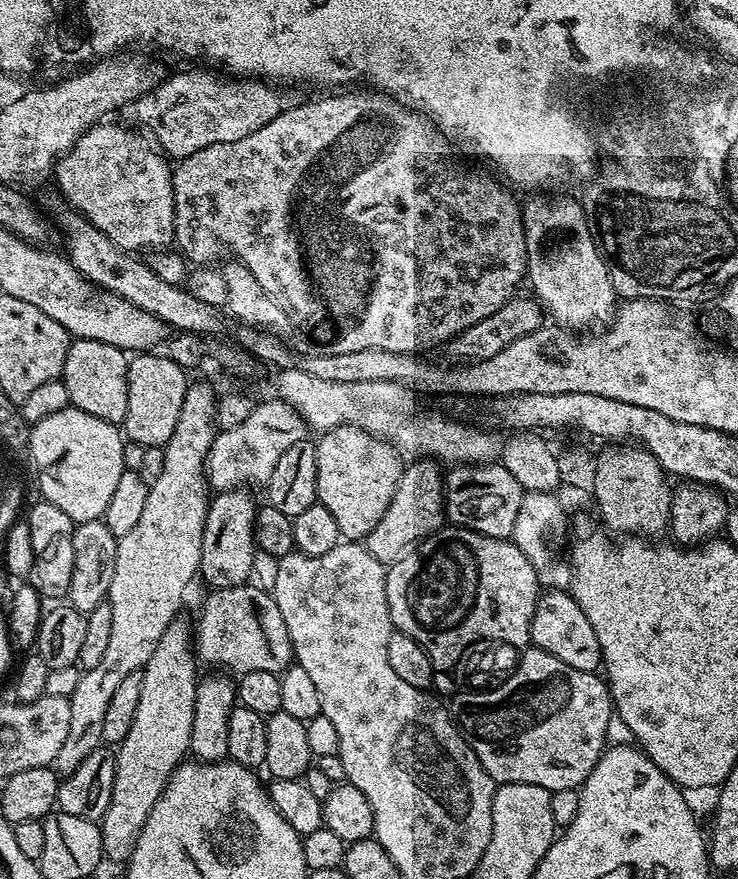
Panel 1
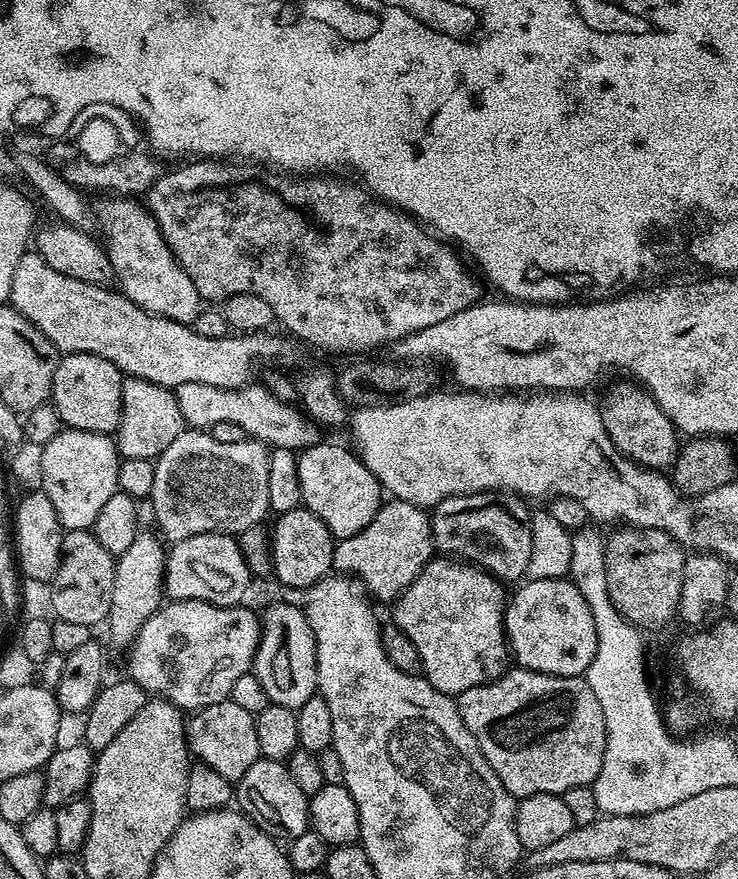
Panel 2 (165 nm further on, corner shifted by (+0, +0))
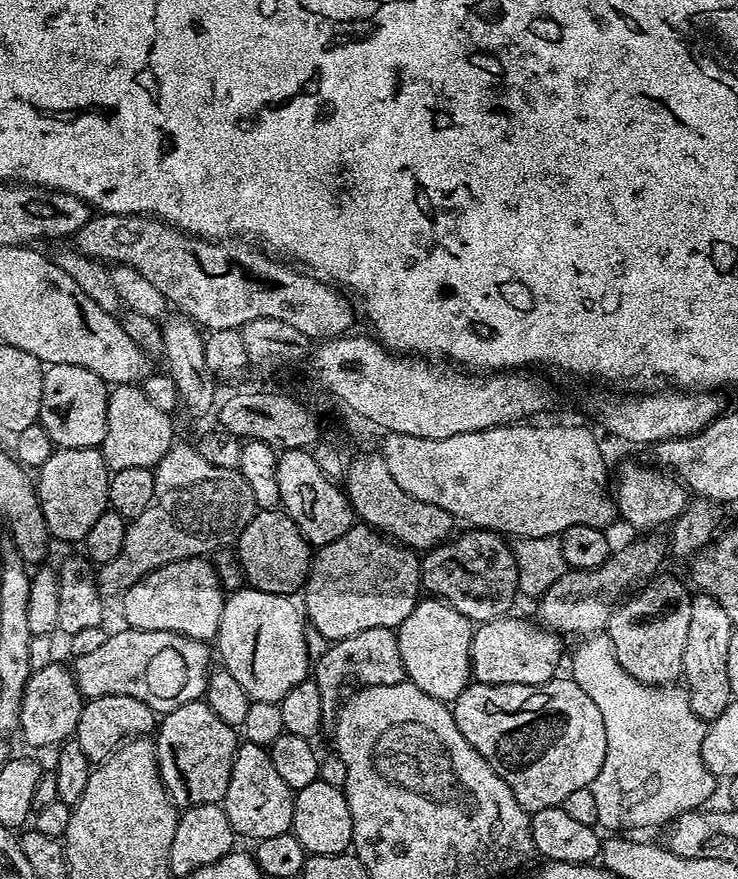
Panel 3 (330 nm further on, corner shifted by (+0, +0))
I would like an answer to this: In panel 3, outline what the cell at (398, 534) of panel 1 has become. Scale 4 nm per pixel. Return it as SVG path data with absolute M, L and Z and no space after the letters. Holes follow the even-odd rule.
M363 522L353 523L352 529L342 534L342 538L315 549L312 567L308 569L308 578L302 589L302 608L306 613L307 623L311 627L313 624L317 634L325 636L328 642L345 640L354 634L362 634L362 630L399 628L422 596L420 562L421 557L413 549L397 544L395 540Z

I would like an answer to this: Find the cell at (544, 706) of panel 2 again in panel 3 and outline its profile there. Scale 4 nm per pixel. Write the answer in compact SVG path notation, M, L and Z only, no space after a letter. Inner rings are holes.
M553 678L542 682L541 684L478 684L469 683L466 690L462 690L462 694L458 694L458 698L451 705L452 717L458 726L458 730L462 730L462 738L466 738L466 742L470 742L470 746L474 750L478 750L478 754L482 754L482 758L486 758L486 762L490 762L490 766L494 770L494 774L498 774L498 778L502 778L502 782L506 782L506 786L510 786L510 794L514 794L514 798L518 798L518 806L522 806L524 811L531 814L538 810L546 810L547 808L559 808L571 798L575 792L587 789L598 776L599 770L602 769L602 762L606 758L606 728L602 722L602 714L594 704L593 699L581 686L578 686L571 678Z

